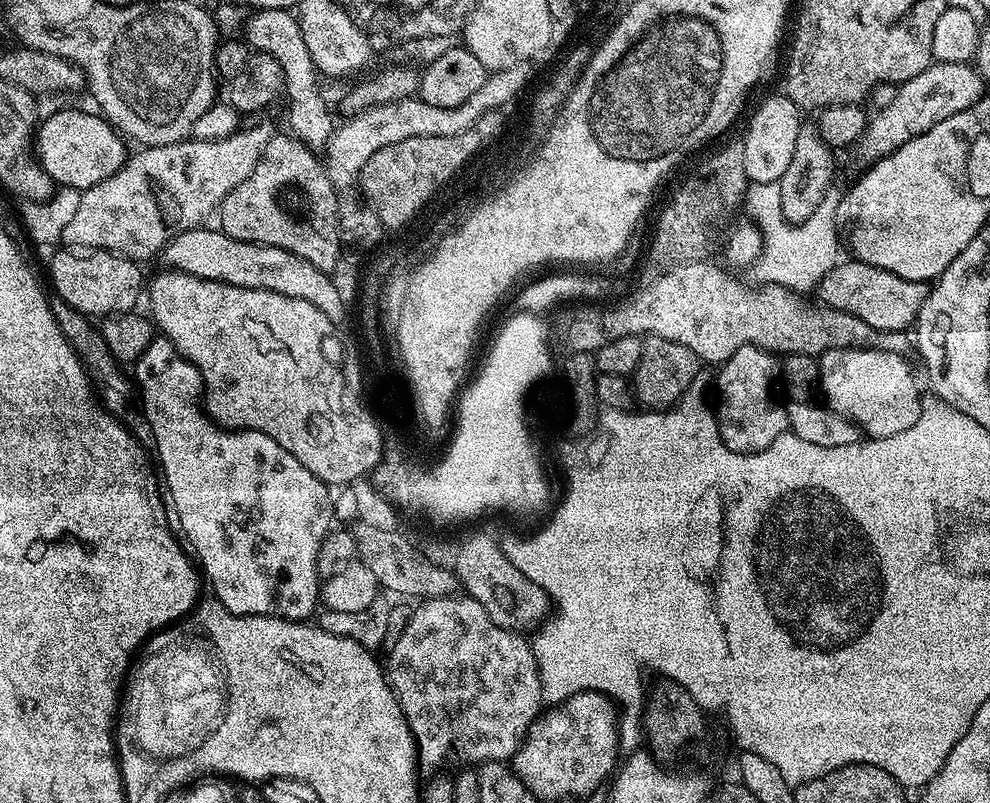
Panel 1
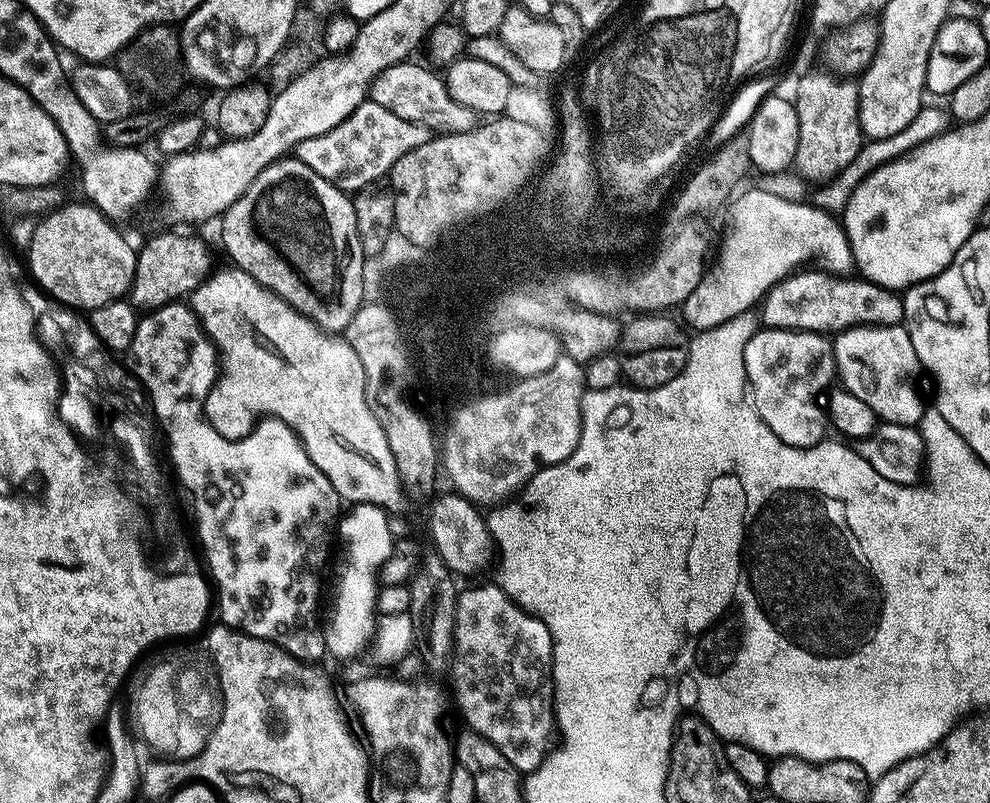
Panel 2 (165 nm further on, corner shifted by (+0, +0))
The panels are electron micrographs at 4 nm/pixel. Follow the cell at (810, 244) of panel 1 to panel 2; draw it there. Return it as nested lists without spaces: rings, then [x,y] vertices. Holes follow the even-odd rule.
[[[928,104],[923,105],[918,114],[914,116],[914,120],[903,130],[890,135],[888,138],[865,141],[861,145],[858,154],[854,156],[854,160],[850,162],[849,166],[846,166],[845,170],[840,171],[832,180],[827,181],[813,191],[815,194],[813,198],[810,198],[811,203],[815,207],[823,209],[825,212],[836,214],[843,211],[850,194],[869,173],[897,157],[904,155],[911,149],[916,148],[922,141],[928,141],[930,138],[947,131],[950,118],[947,111],[943,107],[940,108],[928,106]]]

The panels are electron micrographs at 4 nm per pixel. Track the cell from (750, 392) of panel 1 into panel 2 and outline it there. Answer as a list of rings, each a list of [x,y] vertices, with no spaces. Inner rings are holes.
[[[761,327],[746,342],[744,365],[750,403],[778,439],[795,448],[809,448],[825,439],[826,412],[816,399],[837,375],[831,339],[818,332]]]

